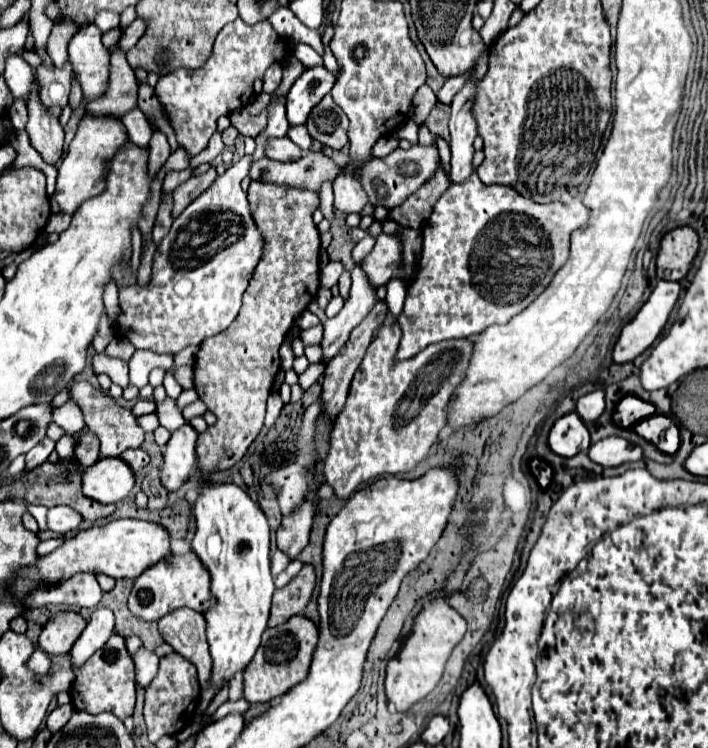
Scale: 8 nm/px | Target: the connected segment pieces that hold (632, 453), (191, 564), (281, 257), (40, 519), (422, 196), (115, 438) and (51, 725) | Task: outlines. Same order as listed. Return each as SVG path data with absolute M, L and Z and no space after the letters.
M608 436L608 438L592 444L590 450L588 450L588 456L596 464L608 468L608 466L620 466L624 462L640 460L644 454L642 454L640 446L630 444L626 438L622 438L622 436Z
M194 552L188 554L170 554L164 560L156 562L154 566L146 568L136 580L134 588L128 598L130 612L146 622L158 622L162 616L178 610L178 608L192 608L196 612L204 612L214 606L214 598L210 594L210 574L202 566L200 558Z
M252 180L248 188L248 202L252 218L266 242L266 250L262 250L262 258L248 282L246 294L242 296L242 310L238 318L222 334L216 334L214 338L206 338L206 342L202 342L194 362L194 388L200 400L218 418L214 426L208 426L208 430L198 436L196 454L202 470L224 470L234 466L246 454L254 438L260 434L264 424L266 400L280 370L278 348L294 322L316 298L316 292L320 288L320 234L316 224L312 222L312 212L318 208L320 202L318 194L310 190Z
M28 504L27 505L27 511L36 518L36 521L38 522L39 530L45 530L48 529L47 527L47 521L46 521L46 515L48 509L44 506L40 505L34 505L34 504Z
M440 162L438 170L434 172L434 178L430 178L430 182L426 182L426 186L414 192L402 206L392 209L387 218L408 228L422 228L428 222L434 204L450 188L450 184L450 176Z
M74 382L70 388L70 400L74 400L80 406L86 428L100 438L100 452L104 456L120 456L126 448L138 448L142 444L144 432L136 424L134 414L128 408L122 408L120 404L116 404L116 400L112 400L100 388L94 388L88 382Z
M72 704L58 706L56 710L50 712L50 716L48 716L48 720L46 720L46 728L48 728L50 732L58 732L58 730L72 718L72 714L74 714L74 706L72 706Z

